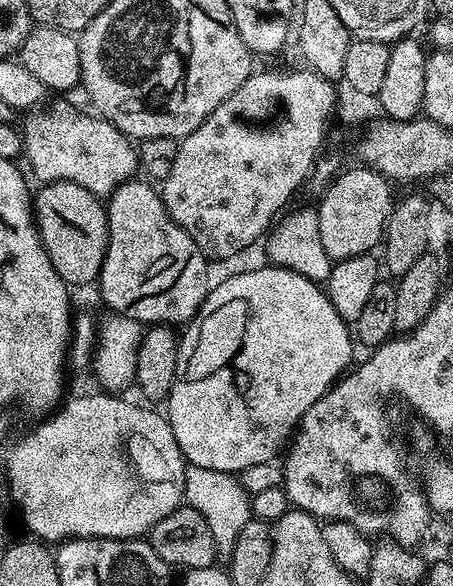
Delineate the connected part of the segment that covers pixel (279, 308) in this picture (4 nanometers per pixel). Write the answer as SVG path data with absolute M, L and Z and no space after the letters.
M272 264L264 265L257 267L256 270L247 270L244 274L235 274L232 278L217 283L216 286L214 283L208 289L207 299L203 301L201 308L196 312L194 318L186 323L184 330L187 331L182 331L179 339L175 383L165 403L165 417L173 428L173 436L181 448L184 459L192 466L235 474L245 468L253 468L253 464L265 464L272 461L276 457L274 454L279 449L282 451L288 445L289 439L294 435L305 412L309 412L309 408L313 408L315 401L326 390L330 390L339 381L344 371L352 365L352 363L350 364L351 342L353 346L352 327L339 315L337 308L333 308L326 289L320 283L314 282L313 279L307 279L289 268Z

